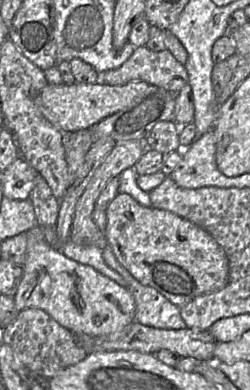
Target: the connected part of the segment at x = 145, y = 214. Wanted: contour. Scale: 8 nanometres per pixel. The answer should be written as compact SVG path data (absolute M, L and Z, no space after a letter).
M119 192L108 205L106 216L107 223L103 233L107 240L108 246L112 249L119 263L125 267L142 285L154 288L177 307L186 305L198 296L218 291L226 285L229 276L229 262L226 253L224 249L218 244L218 242L200 226L170 211L157 209L154 207L144 207L131 195L121 192Z

